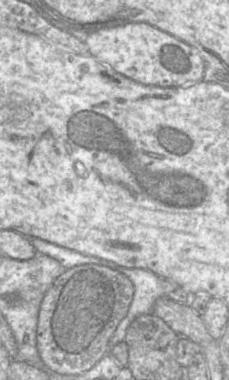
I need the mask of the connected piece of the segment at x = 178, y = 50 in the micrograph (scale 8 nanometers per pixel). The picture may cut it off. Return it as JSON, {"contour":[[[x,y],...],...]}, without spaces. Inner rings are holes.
{"contour":[[[127,22],[89,31],[85,44],[88,47],[88,56],[134,83],[151,87],[182,87],[204,82],[206,62],[200,53],[148,22]]]}

